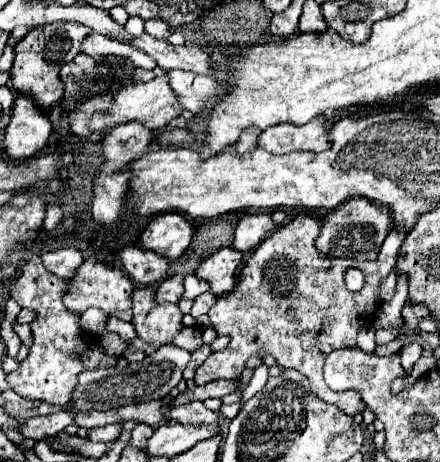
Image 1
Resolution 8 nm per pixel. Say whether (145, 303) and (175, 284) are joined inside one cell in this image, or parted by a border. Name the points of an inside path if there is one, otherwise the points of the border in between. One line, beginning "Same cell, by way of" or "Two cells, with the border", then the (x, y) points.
Two cells, with the border (156, 287), (156, 301), (158, 303), (172, 302), (178, 304)

